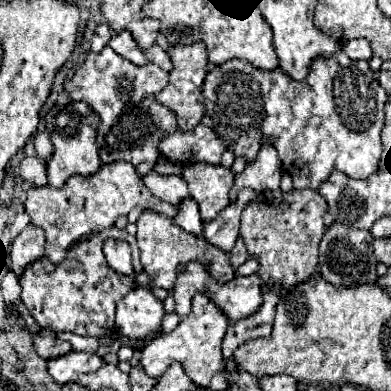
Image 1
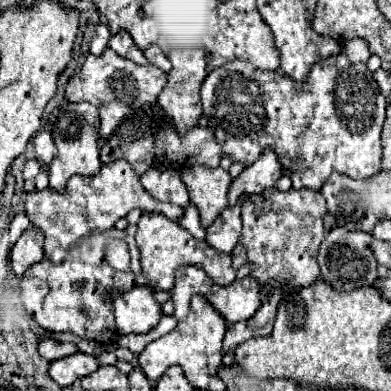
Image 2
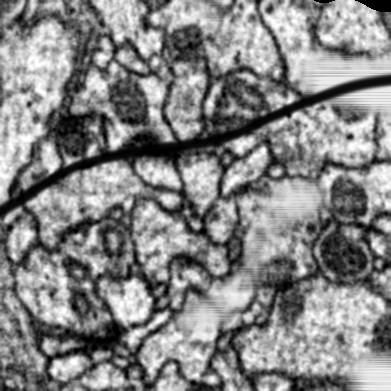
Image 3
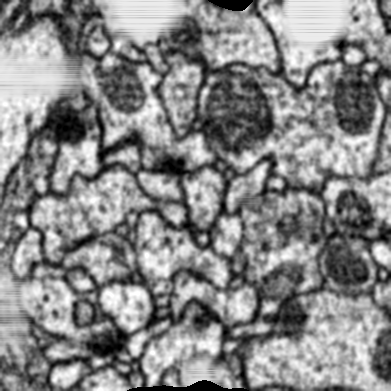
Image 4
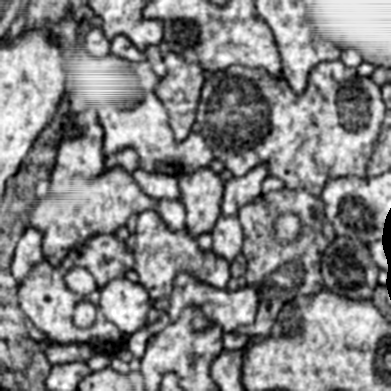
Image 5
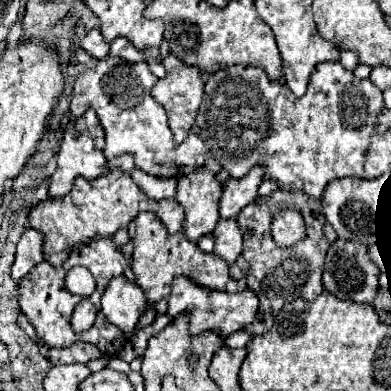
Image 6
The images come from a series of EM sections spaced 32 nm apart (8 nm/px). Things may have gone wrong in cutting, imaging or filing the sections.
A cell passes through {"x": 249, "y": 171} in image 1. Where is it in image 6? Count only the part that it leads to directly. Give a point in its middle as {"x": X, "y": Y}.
{"x": 237, "y": 195}

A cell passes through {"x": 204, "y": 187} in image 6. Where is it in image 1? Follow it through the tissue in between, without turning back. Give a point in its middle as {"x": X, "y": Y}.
{"x": 209, "y": 186}

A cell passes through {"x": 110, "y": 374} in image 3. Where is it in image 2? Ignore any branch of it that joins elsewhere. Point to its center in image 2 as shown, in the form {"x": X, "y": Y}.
{"x": 108, "y": 378}

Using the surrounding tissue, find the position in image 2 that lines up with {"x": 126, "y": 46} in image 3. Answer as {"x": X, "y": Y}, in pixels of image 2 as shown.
{"x": 122, "y": 35}

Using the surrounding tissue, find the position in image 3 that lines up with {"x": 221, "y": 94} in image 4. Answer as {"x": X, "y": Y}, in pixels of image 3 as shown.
{"x": 225, "y": 104}

